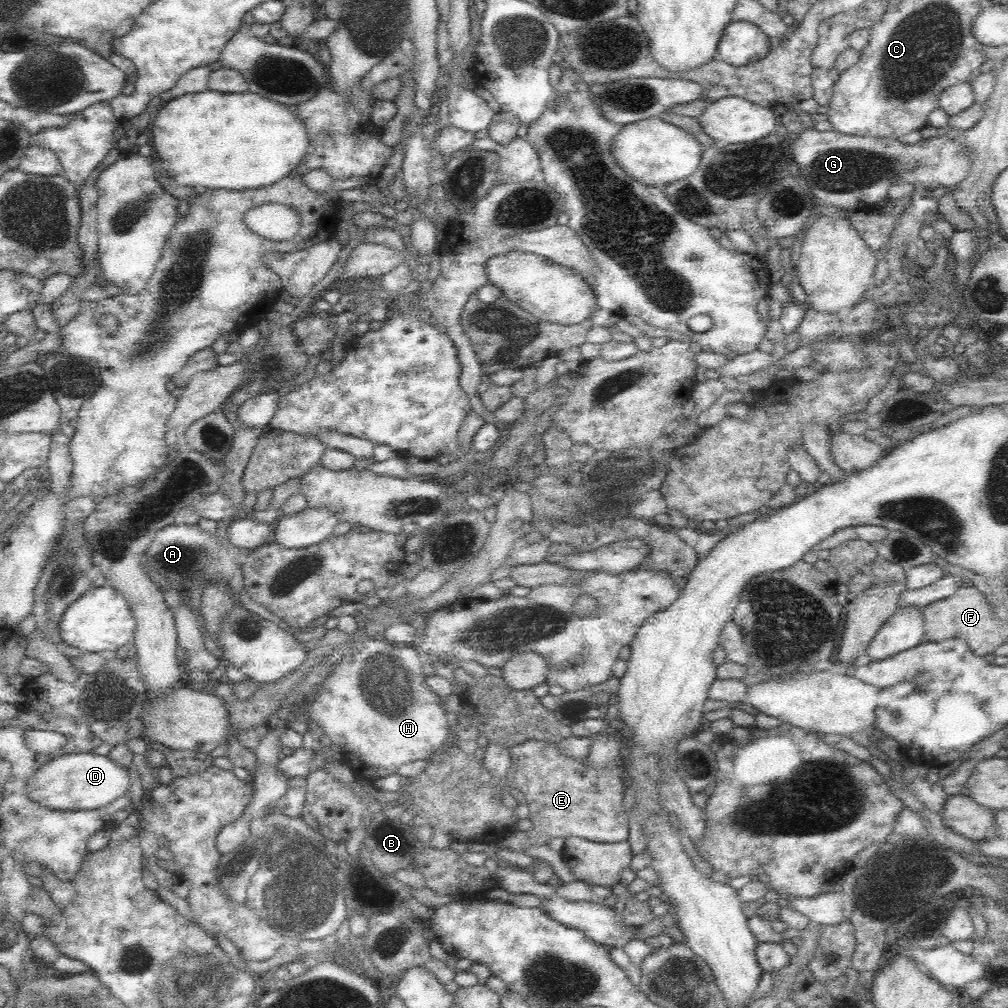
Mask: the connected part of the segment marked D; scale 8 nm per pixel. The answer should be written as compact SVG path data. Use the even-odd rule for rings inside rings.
M105 750L92 752L80 752L60 754L57 758L45 763L27 783L28 795L52 810L96 810L102 808L106 804L112 803L114 800L120 799L130 791L131 778L128 769L120 767L114 760L111 760Z

